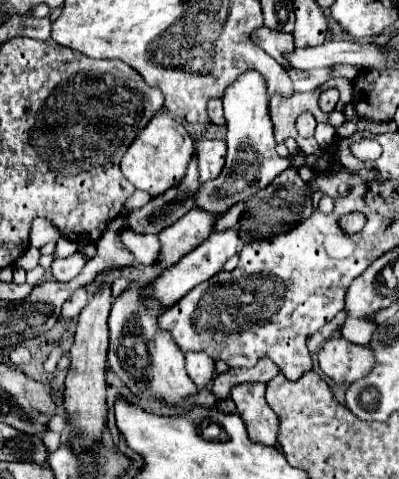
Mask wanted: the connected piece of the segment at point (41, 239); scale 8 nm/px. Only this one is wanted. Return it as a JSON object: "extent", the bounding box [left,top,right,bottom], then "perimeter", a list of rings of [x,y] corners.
{"extent":[30,217,60,249],"perimeter":[[[38,217],[32,221],[32,231],[30,231],[30,245],[40,249],[44,243],[56,243],[60,239],[60,231],[44,217]]]}

